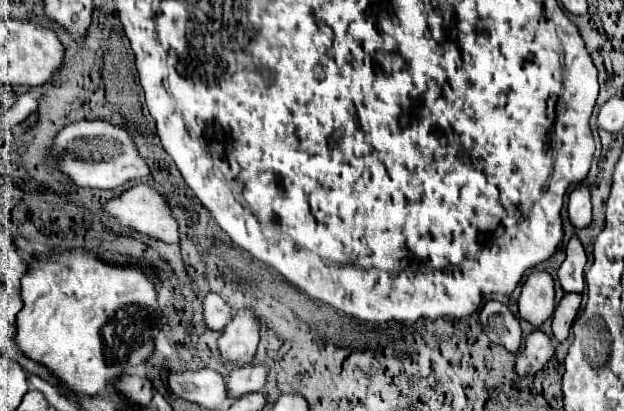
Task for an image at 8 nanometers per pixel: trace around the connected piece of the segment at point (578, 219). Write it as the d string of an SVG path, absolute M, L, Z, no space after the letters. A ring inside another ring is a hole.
M580 185L570 193L568 201L568 215L574 227L586 227L592 221L592 203L590 203L590 189Z

